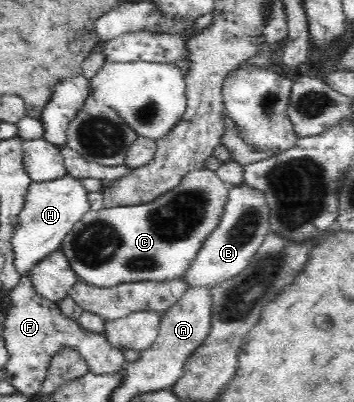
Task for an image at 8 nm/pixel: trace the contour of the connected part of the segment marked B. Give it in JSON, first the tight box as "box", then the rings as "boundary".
{"box":[182,186,269,290],"boundary":[[[229,186],[229,202],[221,225],[207,238],[182,280],[189,289],[211,290],[245,270],[269,233],[269,209],[265,199],[250,186]]]}

